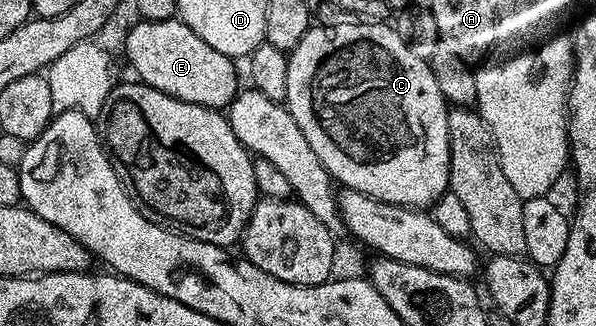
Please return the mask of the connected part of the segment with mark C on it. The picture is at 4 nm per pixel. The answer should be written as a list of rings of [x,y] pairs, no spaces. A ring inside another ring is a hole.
[[[340,21],[333,27],[309,27],[307,33],[298,41],[296,48],[288,55],[286,69],[286,106],[288,112],[298,121],[298,129],[310,141],[310,149],[318,156],[318,161],[333,177],[341,188],[357,190],[358,193],[368,194],[370,198],[382,202],[393,203],[396,206],[413,207],[417,209],[431,208],[433,203],[442,198],[449,190],[450,177],[450,129],[448,128],[448,113],[450,104],[442,97],[442,89],[438,89],[438,81],[434,81],[431,62],[418,53],[410,53],[410,45],[398,37],[395,26],[384,21]]]

